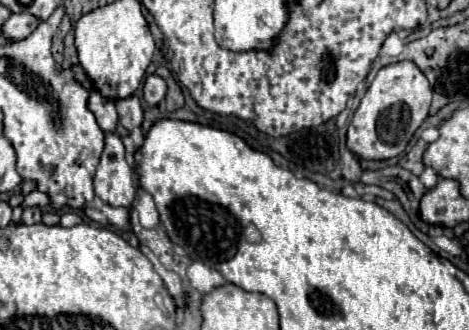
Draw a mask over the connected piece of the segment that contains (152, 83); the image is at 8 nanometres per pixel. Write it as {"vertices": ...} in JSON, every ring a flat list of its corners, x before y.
{"vertices":[[149,75,145,79,145,85,143,85,143,95,145,95,145,101,153,107,157,103,161,103,167,95,167,85,165,81,159,77,159,75]]}

